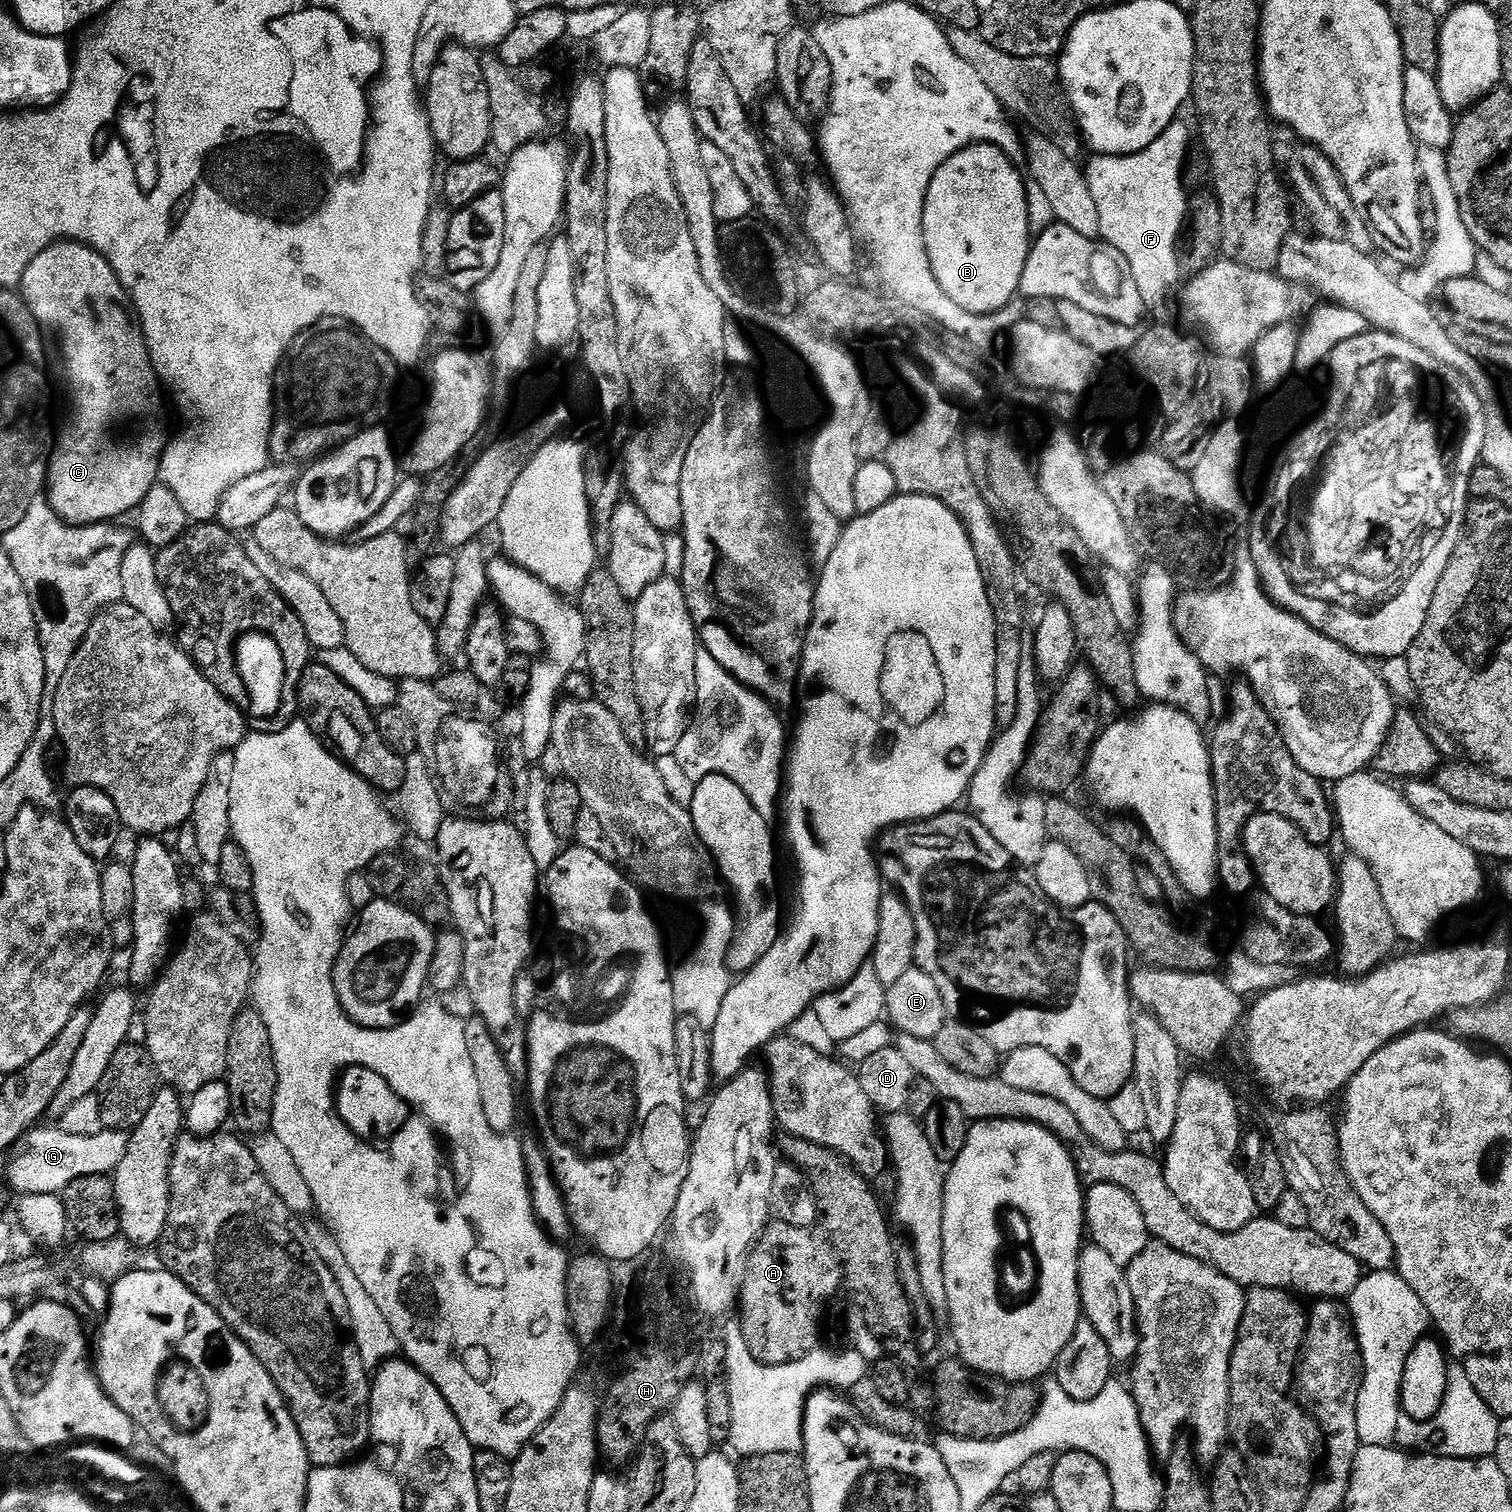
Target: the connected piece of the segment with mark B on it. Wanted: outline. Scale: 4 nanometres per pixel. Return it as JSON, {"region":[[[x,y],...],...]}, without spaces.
{"region":[[[972,144],[969,148],[963,148],[958,154],[954,154],[951,158],[943,164],[939,170],[936,171],[936,174],[932,181],[930,182],[930,190],[926,196],[925,202],[925,212],[924,212],[924,232],[925,232],[925,242],[926,248],[928,250],[929,258],[930,258],[930,266],[934,270],[934,274],[936,275],[936,281],[942,286],[942,290],[948,295],[950,298],[954,298],[954,302],[958,302],[958,306],[962,306],[962,310],[966,310],[967,312],[973,312],[975,316],[988,316],[992,312],[1003,312],[1005,309],[1009,307],[1008,304],[1012,299],[1017,299],[1019,290],[1020,290],[1020,279],[1024,276],[1024,267],[1026,266],[1026,262],[1028,261],[1028,249],[1030,247],[1030,235],[1028,236],[1028,216],[1030,217],[1030,192],[1026,187],[1024,189],[1024,180],[1025,177],[1022,175],[1020,177],[1020,172],[1016,169],[1017,165],[1005,154],[1003,150],[997,144]]]}

